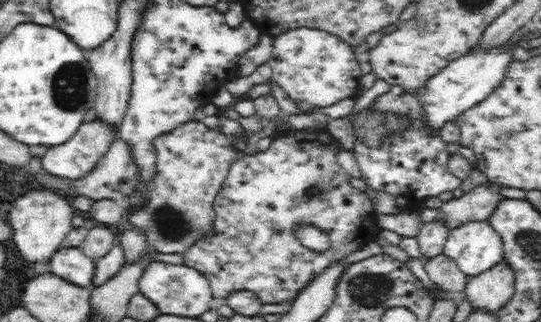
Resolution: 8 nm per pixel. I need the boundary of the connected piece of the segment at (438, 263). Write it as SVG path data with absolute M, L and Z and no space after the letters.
M444 254L428 259L424 263L424 267L430 279L443 291L457 295L466 288L469 277L451 258L447 258Z

